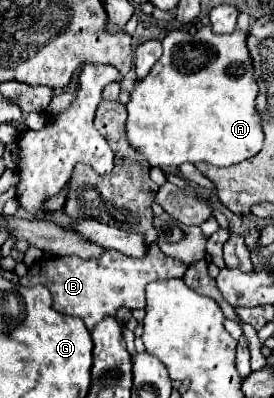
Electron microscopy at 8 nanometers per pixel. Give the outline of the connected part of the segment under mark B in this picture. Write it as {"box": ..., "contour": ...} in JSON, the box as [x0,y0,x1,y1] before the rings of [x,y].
{"box":[19,244,187,330],"contour":[[[157,244],[149,246],[149,254],[145,258],[129,258],[125,254],[121,254],[119,250],[103,250],[103,254],[99,258],[77,258],[77,256],[43,256],[41,260],[37,260],[35,264],[29,266],[27,276],[23,276],[19,280],[21,286],[35,286],[35,284],[43,284],[49,288],[51,296],[53,296],[53,308],[61,314],[67,316],[77,316],[85,322],[85,326],[89,330],[93,330],[93,326],[97,326],[105,316],[117,316],[119,308],[127,308],[127,310],[135,310],[135,308],[143,308],[145,306],[145,286],[153,280],[159,278],[183,278],[187,266],[181,260],[169,258],[165,254],[161,254]]]}

